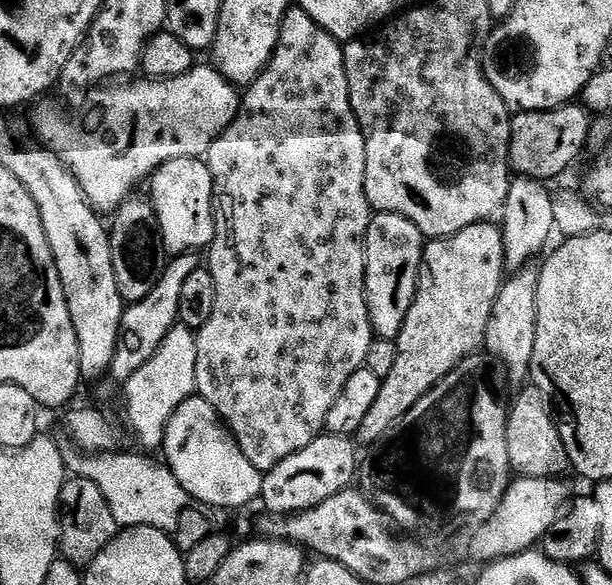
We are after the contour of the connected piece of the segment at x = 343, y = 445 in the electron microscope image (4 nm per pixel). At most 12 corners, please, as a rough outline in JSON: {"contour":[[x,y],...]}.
{"contour":[[321,433],[264,474],[269,515],[297,514],[349,489],[357,443]]}

